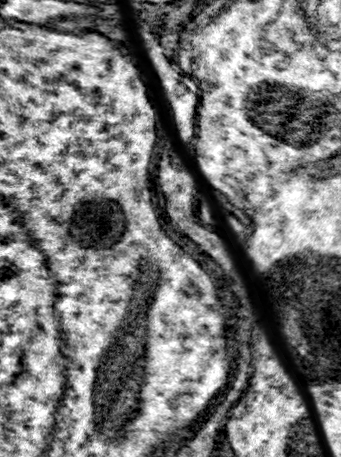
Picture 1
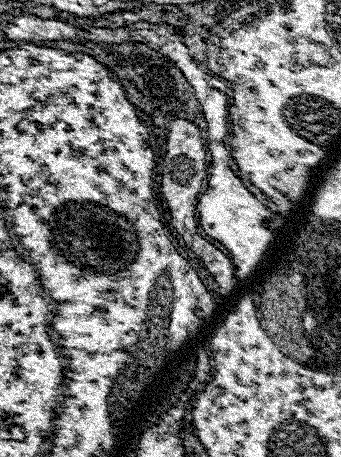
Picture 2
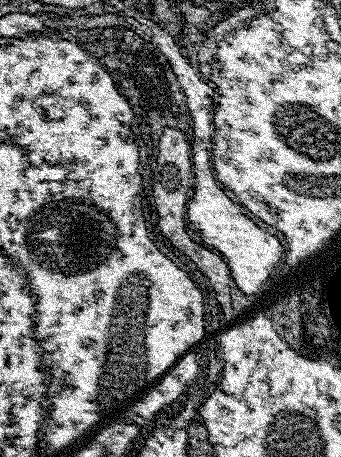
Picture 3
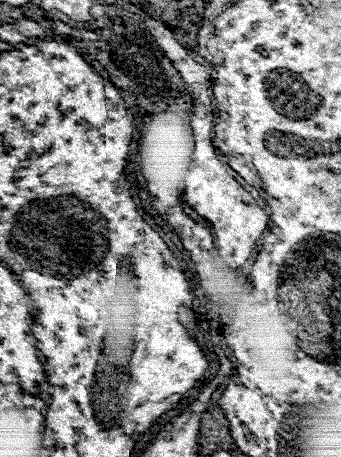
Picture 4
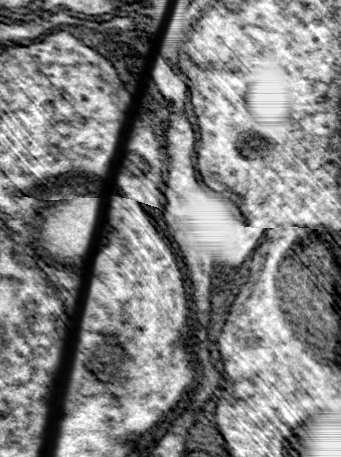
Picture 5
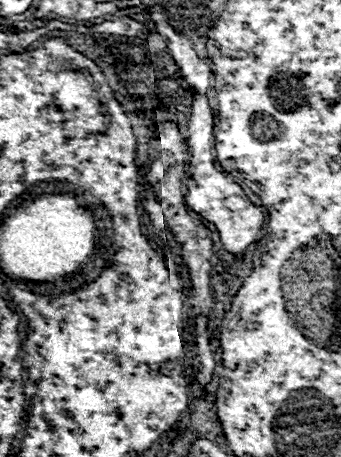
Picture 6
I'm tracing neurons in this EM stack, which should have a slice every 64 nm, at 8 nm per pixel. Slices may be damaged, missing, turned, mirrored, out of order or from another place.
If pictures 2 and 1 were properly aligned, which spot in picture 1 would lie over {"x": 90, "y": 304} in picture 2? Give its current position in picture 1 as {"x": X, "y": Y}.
{"x": 80, "y": 283}

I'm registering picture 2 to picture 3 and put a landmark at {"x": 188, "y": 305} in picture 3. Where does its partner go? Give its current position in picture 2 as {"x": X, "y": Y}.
{"x": 200, "y": 310}

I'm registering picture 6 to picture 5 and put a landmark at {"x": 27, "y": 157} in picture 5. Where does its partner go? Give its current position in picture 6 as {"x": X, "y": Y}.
{"x": 23, "y": 163}

